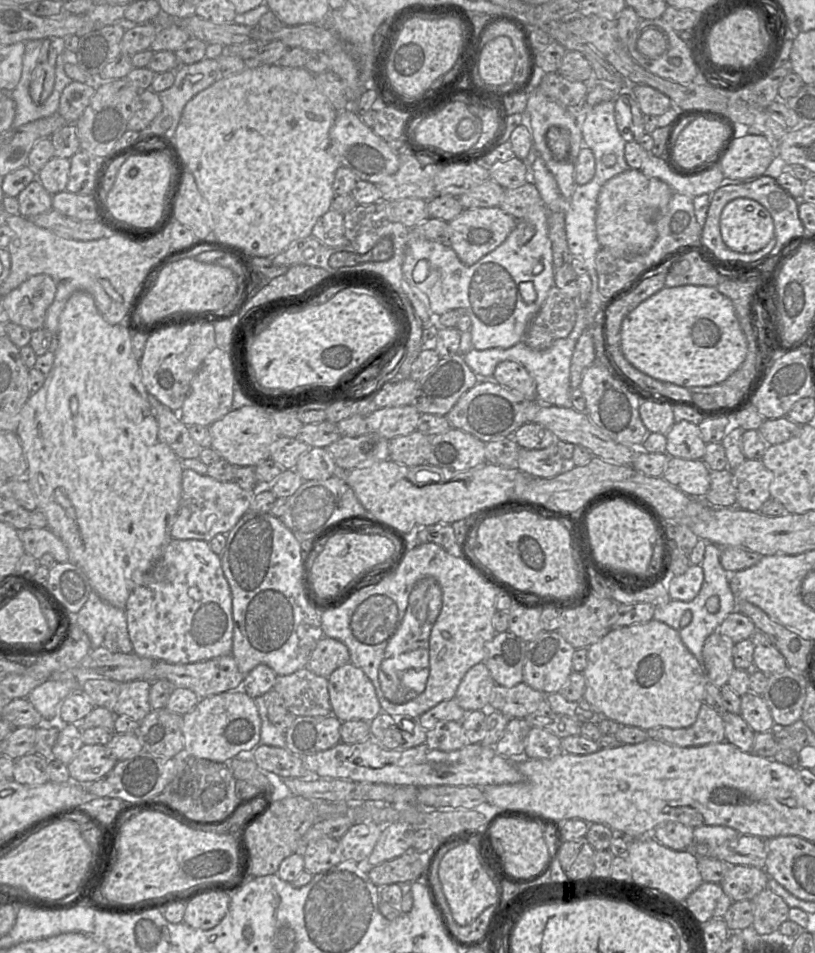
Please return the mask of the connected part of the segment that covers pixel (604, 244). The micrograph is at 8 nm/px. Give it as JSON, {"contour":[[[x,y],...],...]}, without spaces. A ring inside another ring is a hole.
{"contour":[[[628,169],[608,180],[600,189],[597,200],[596,235],[601,248],[620,258],[633,258],[647,253],[657,239],[657,221],[666,213],[673,193],[662,180],[646,176],[636,169]]]}

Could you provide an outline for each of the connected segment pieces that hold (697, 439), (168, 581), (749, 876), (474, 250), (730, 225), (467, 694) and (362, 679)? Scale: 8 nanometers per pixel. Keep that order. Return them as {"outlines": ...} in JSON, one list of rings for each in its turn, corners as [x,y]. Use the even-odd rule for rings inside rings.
{"outlines":[[[[682,420],[674,423],[666,435],[666,453],[670,457],[703,460],[706,443],[698,425]]],[[[171,539],[161,557],[129,595],[125,613],[133,653],[140,657],[170,664],[190,664],[232,653],[234,621],[231,589],[224,576],[220,556],[204,540]]],[[[734,865],[720,882],[724,893],[733,901],[751,900],[768,888],[769,876],[764,869]]],[[[500,207],[463,209],[449,223],[450,247],[460,261],[471,266],[500,246],[517,225],[517,220]]],[[[737,198],[724,207],[720,231],[728,248],[750,254],[760,251],[774,238],[774,221],[768,210],[757,201]]],[[[482,662],[473,666],[462,679],[455,700],[466,712],[490,709],[490,696],[496,686],[488,668]]],[[[350,662],[337,668],[328,677],[328,692],[332,714],[341,722],[351,720],[364,720],[371,722],[382,712],[372,682],[361,669]]]]}

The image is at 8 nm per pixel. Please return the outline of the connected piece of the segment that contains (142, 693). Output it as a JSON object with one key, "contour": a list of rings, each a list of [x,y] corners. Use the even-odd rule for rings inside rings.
{"contour":[[[147,680],[121,683],[120,693],[111,711],[140,722],[152,711],[149,703],[150,686],[151,682]]]}

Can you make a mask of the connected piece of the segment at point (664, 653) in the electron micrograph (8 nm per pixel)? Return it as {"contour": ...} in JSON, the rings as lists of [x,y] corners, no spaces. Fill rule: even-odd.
{"contour":[[[652,619],[611,629],[587,649],[583,699],[607,719],[643,730],[687,728],[695,723],[708,678],[675,629]]]}

